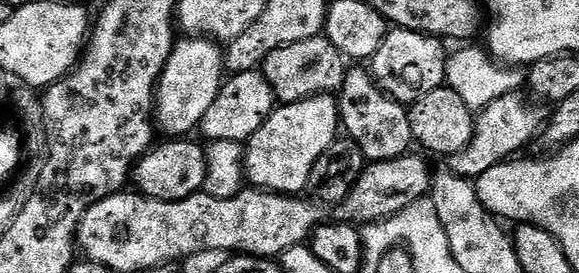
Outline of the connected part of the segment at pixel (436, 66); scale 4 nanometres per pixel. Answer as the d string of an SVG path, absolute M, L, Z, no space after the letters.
M390 28L385 34L379 51L368 62L367 68L373 74L375 83L388 97L406 107L414 105L423 95L442 88L446 84L445 53L446 42L427 33L416 33L410 29Z

